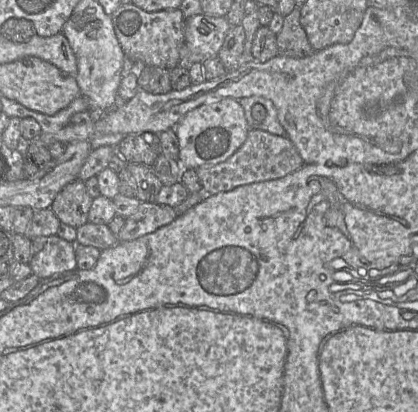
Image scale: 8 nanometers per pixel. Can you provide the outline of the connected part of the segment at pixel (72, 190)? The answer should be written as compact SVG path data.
M75 180L56 195L50 208L60 222L77 229L88 222L92 202L84 181Z

